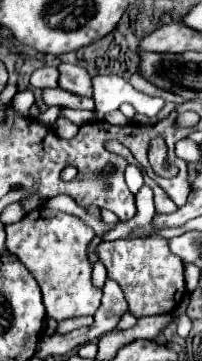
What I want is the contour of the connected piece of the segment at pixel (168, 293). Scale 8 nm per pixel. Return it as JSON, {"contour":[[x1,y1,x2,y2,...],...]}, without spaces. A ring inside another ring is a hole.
{"contour":[[129,238,129,240,111,240,101,242,95,248,99,262,107,268,107,278,115,280,129,304,129,312,137,318,167,314,171,312,185,296,185,278,183,262,169,250,165,238]]}

